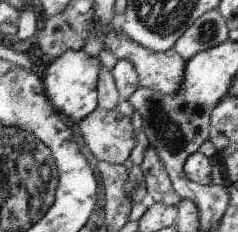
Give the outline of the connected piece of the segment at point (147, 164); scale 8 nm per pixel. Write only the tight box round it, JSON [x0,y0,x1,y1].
[141,147,180,206]

